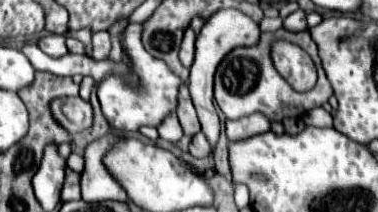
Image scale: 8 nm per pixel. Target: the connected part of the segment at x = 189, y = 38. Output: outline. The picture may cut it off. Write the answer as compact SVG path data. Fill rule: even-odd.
M188 27L186 33L184 33L182 49L180 49L180 61L182 61L186 67L190 67L192 61L194 61L194 37L196 37L196 33L192 31L192 27Z

